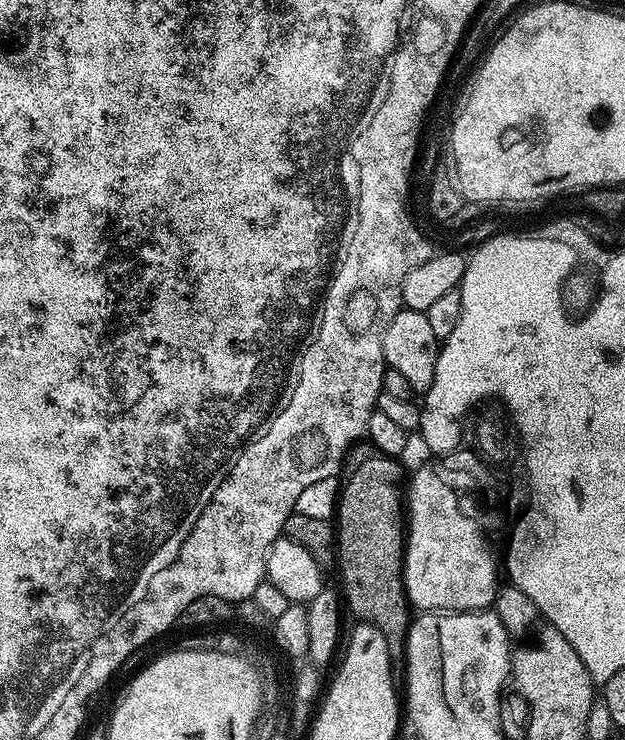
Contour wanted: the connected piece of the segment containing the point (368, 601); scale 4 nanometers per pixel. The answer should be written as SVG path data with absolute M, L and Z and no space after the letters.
M372 454L369 460L364 460L356 469L352 472L352 477L343 483L341 489L340 502L338 505L338 515L335 517L335 545L338 549L338 571L340 570L340 580L344 583L344 588L342 587L342 600L348 608L357 617L357 621L363 622L365 624L373 624L378 630L382 630L382 634L386 638L386 646L388 647L388 653L393 662L400 662L405 659L406 656L406 645L408 643L408 629L410 627L410 605L408 603L408 597L404 590L404 553L406 551L406 504L402 499L401 489L405 487L406 484L406 472L400 469L401 461L396 458L391 458L388 456L382 456L379 454Z

